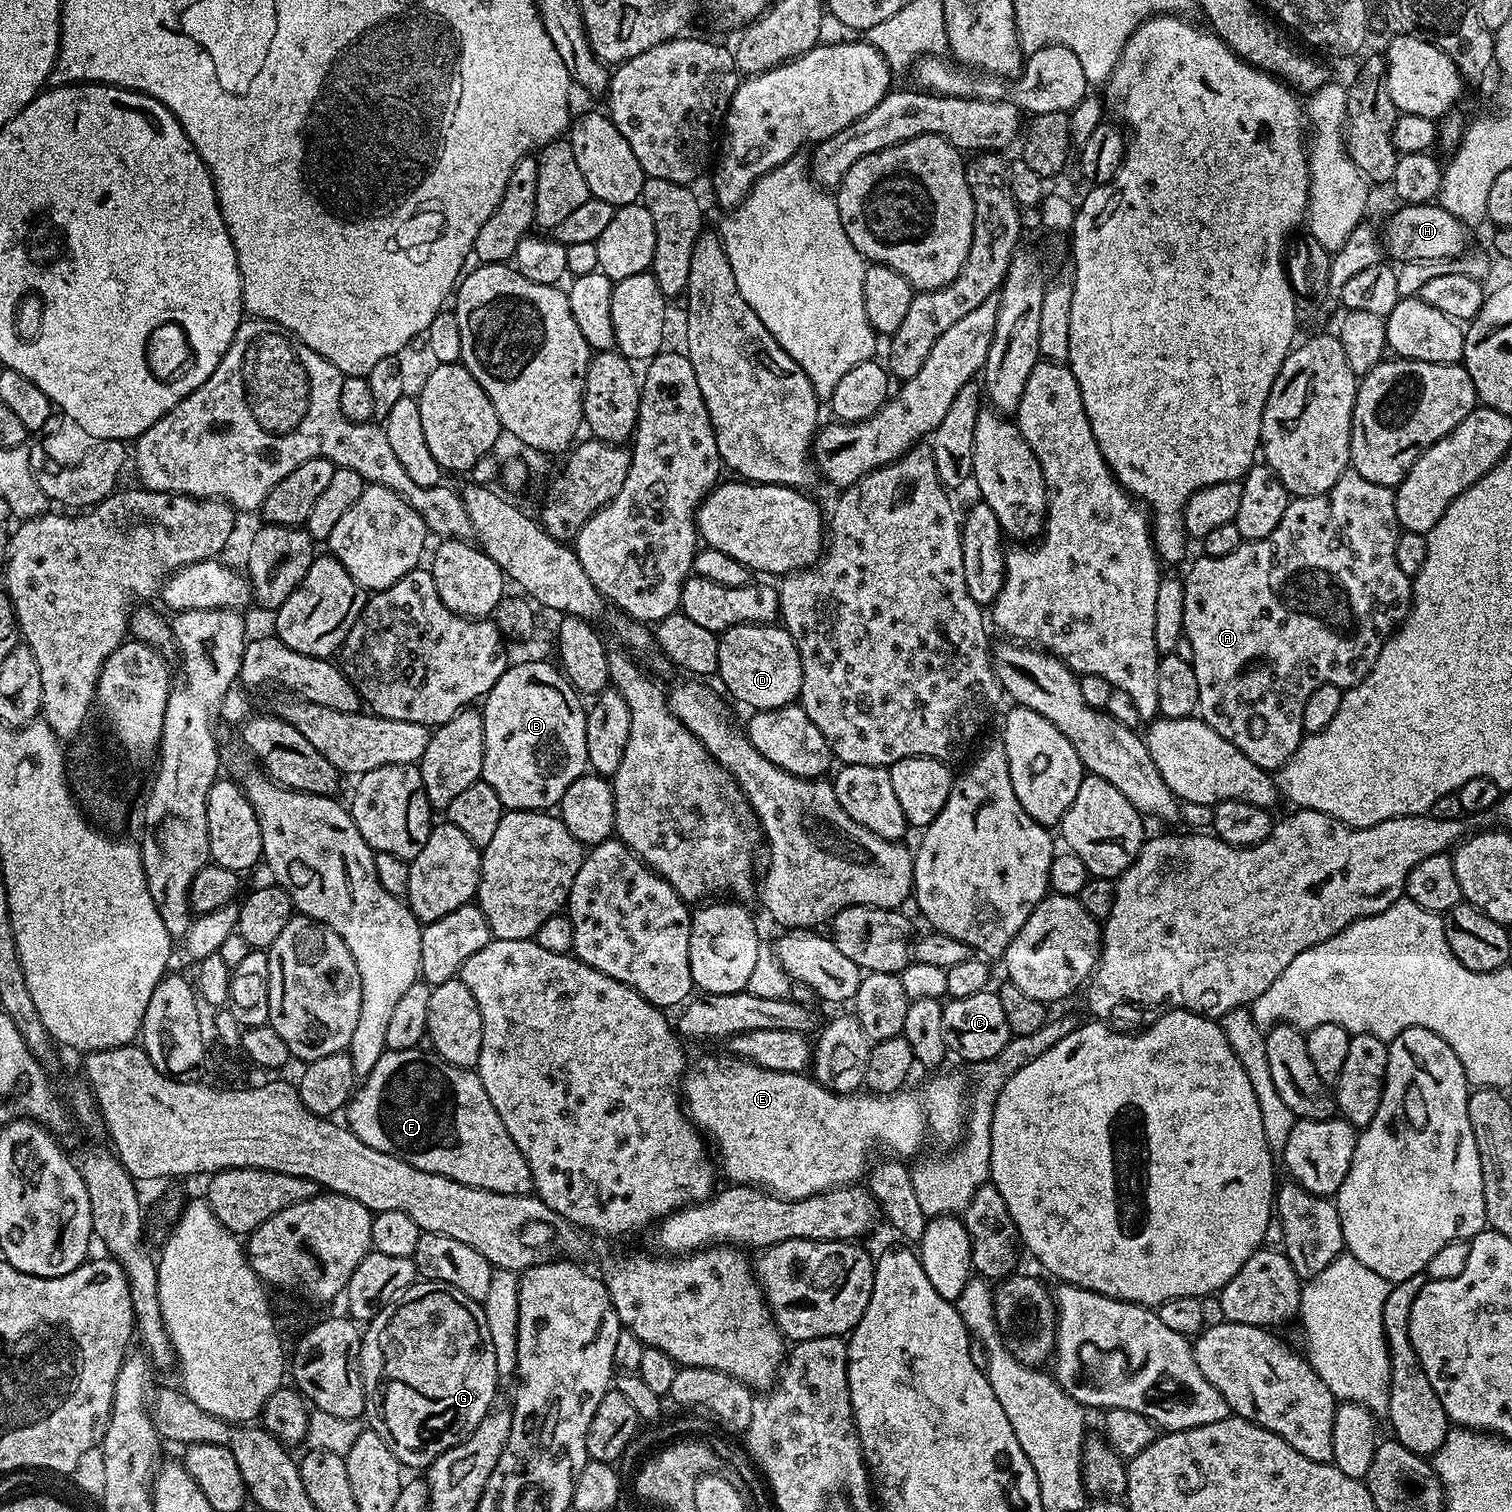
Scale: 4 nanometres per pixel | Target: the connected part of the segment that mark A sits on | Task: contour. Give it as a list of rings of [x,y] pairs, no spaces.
[[[1354,470],[1341,474],[1338,482],[1326,490],[1326,494],[1317,496],[1297,496],[1289,499],[1286,514],[1282,514],[1282,522],[1270,538],[1261,540],[1246,540],[1241,542],[1234,554],[1226,554],[1222,558],[1201,555],[1192,565],[1189,563],[1188,576],[1183,577],[1184,597],[1182,598],[1182,614],[1184,615],[1184,639],[1190,642],[1192,651],[1192,669],[1201,686],[1212,684],[1212,712],[1203,713],[1202,719],[1226,742],[1238,746],[1250,762],[1254,762],[1265,770],[1278,770],[1298,750],[1300,741],[1306,733],[1302,726],[1302,706],[1306,706],[1306,698],[1318,686],[1333,684],[1342,690],[1352,688],[1374,666],[1378,654],[1388,637],[1404,623],[1408,616],[1408,609],[1412,607],[1412,580],[1402,574],[1398,566],[1398,558],[1394,556],[1395,547],[1401,534],[1398,514],[1396,513],[1396,493],[1392,488],[1370,482],[1362,478]]]

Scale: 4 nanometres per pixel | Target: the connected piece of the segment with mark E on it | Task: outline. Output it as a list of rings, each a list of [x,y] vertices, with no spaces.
[[[725,1054],[725,1056],[704,1056],[701,1058],[700,1061],[697,1062],[696,1065],[689,1067],[684,1074],[684,1082],[682,1085],[682,1096],[683,1099],[686,1101],[686,1111],[692,1121],[693,1124],[696,1125],[697,1128],[700,1129],[701,1133],[707,1134],[710,1137],[712,1135],[711,1143],[714,1145],[716,1143],[716,1148],[720,1151],[720,1160],[718,1156],[718,1164],[719,1167],[722,1169],[723,1175],[724,1172],[726,1175],[729,1176],[731,1183],[736,1186],[744,1185],[744,1186],[755,1186],[757,1188],[763,1188],[772,1193],[773,1196],[780,1197],[781,1200],[801,1200],[802,1198],[810,1198],[811,1196],[816,1196],[819,1192],[829,1192],[832,1188],[843,1188],[845,1186],[852,1186],[857,1183],[856,1180],[865,1175],[866,1169],[869,1167],[870,1159],[868,1160],[868,1155],[872,1152],[872,1147],[875,1146],[876,1143],[885,1144],[886,1147],[889,1148],[889,1153],[895,1154],[897,1157],[900,1158],[909,1158],[908,1156],[912,1156],[915,1154],[916,1151],[919,1150],[920,1147],[924,1144],[924,1139],[928,1136],[928,1127],[932,1127],[934,1131],[937,1132],[938,1135],[941,1136],[942,1139],[945,1140],[946,1143],[955,1145],[957,1141],[961,1139],[962,1133],[965,1131],[966,1128],[966,1084],[959,1080],[956,1076],[936,1076],[933,1080],[928,1080],[925,1082],[921,1088],[912,1088],[909,1087],[907,1090],[901,1090],[899,1092],[894,1092],[890,1096],[877,1096],[875,1094],[841,1094],[838,1092],[831,1092],[830,1089],[824,1088],[822,1085],[818,1083],[811,1075],[808,1074],[801,1074],[799,1072],[779,1072],[778,1070],[766,1070],[762,1066],[758,1066],[757,1064],[751,1064],[748,1060],[741,1060],[738,1056],[733,1056],[731,1054]]]

